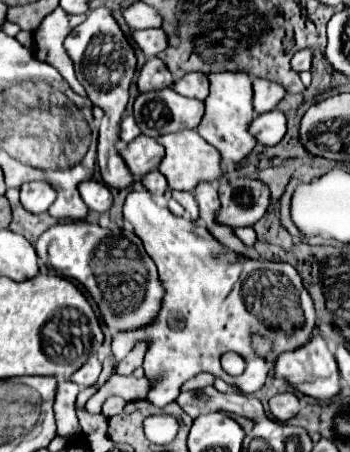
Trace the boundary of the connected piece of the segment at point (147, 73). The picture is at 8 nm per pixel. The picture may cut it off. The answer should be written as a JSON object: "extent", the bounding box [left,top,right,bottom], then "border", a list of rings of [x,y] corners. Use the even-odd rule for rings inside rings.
{"extent":[138,58,172,92],"border":[[[150,58],[146,60],[146,64],[142,66],[140,74],[138,74],[138,92],[148,92],[148,90],[158,90],[158,88],[166,88],[172,84],[172,74],[170,70],[166,70],[164,62],[158,58]]]}

